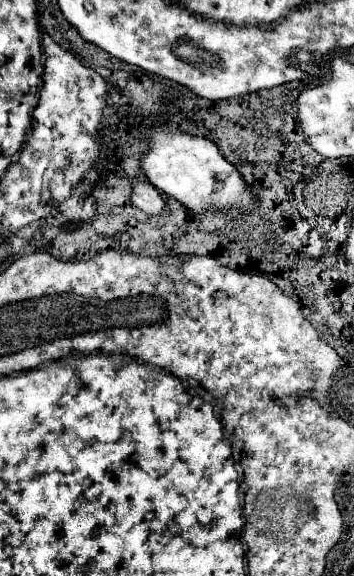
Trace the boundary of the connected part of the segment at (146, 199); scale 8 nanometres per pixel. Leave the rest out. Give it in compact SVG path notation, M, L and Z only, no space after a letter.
M136 179L132 185L132 205L142 209L148 215L164 215L166 203L160 197L158 189L154 189L146 179Z

